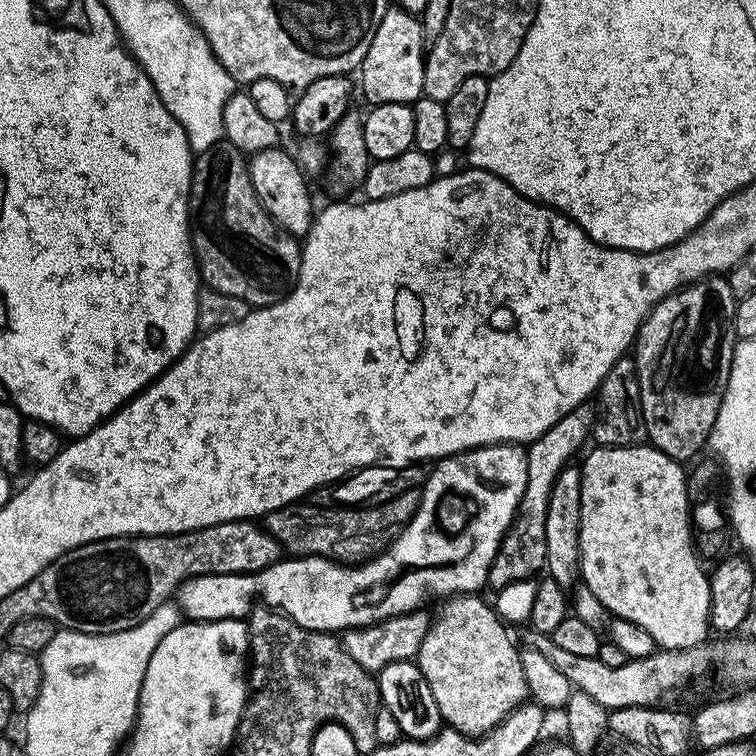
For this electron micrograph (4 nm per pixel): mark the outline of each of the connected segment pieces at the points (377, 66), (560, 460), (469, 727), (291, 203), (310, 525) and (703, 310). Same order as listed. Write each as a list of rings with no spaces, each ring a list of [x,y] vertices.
[[[389,7],[382,22],[378,22],[378,30],[374,30],[374,42],[370,42],[370,50],[366,50],[364,61],[358,69],[358,88],[364,91],[369,105],[390,102],[413,105],[425,95],[424,43],[426,37],[421,17],[405,8]]]
[[[591,403],[579,404],[577,408],[570,410],[570,414],[558,418],[558,422],[554,422],[554,426],[550,426],[550,430],[546,430],[546,434],[542,434],[537,440],[533,440],[527,445],[528,473],[526,474],[526,490],[520,499],[519,513],[511,526],[509,526],[499,550],[496,551],[494,562],[490,566],[487,582],[489,589],[498,590],[502,586],[510,586],[510,582],[533,579],[537,575],[535,572],[544,568],[544,563],[546,562],[546,506],[550,498],[550,490],[554,486],[554,478],[558,478],[558,474],[563,470],[564,466],[573,463],[574,457],[572,455],[584,443],[589,443],[592,435],[593,415],[594,408]]]
[[[457,594],[455,596],[447,597],[443,601],[444,604],[440,608],[440,613],[435,613],[430,630],[424,638],[422,638],[422,646],[418,650],[415,658],[415,663],[419,664],[422,674],[426,678],[426,682],[430,686],[430,694],[434,694],[434,702],[438,702],[438,710],[440,711],[441,721],[447,727],[458,730],[464,736],[479,738],[488,735],[491,728],[501,724],[520,704],[525,703],[529,699],[528,683],[526,682],[526,674],[522,672],[522,658],[520,657],[521,649],[516,648],[516,644],[512,641],[512,636],[509,629],[506,627],[500,615],[497,614],[495,607],[491,603],[488,604],[483,600],[483,595],[480,594]]]
[[[277,146],[251,153],[248,169],[262,206],[272,215],[277,226],[286,229],[294,237],[307,236],[312,229],[314,207],[312,208],[312,192],[308,189],[309,177],[300,167],[299,159],[293,153],[291,156],[284,146]]]
[[[419,487],[404,488],[397,496],[384,498],[389,500],[381,499],[367,506],[317,506],[297,502],[269,512],[262,524],[289,557],[322,556],[338,564],[355,566],[374,559],[399,538],[418,510],[420,493]]]
[[[723,275],[709,276],[662,298],[662,302],[652,307],[652,313],[644,319],[636,334],[634,359],[638,370],[644,425],[648,431],[647,443],[672,460],[695,461],[701,455],[699,452],[705,451],[708,437],[712,435],[712,427],[718,418],[718,410],[722,406],[730,378],[732,355],[738,343],[735,332],[737,303],[738,297],[730,290]]]

